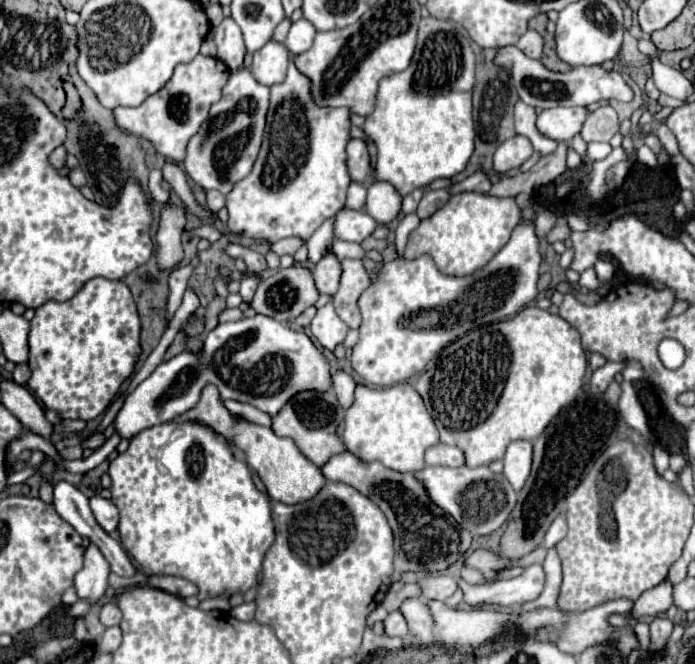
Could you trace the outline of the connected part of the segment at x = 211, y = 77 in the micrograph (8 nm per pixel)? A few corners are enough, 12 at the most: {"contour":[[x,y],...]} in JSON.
{"contour":[[197,55],[115,123],[147,137],[165,159],[189,139],[221,99],[229,69]]}

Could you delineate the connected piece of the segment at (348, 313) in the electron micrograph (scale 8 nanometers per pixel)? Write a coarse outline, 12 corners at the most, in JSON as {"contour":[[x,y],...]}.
{"contour":[[343,259],[333,305],[337,315],[359,329],[359,295],[371,279],[361,259]]}

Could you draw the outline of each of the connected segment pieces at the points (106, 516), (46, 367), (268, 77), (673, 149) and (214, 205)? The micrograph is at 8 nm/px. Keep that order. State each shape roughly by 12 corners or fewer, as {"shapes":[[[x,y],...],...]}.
{"shapes":[[[101,495],[89,499],[97,523],[117,529],[119,511]],[[123,281],[47,301],[27,387],[91,421],[133,375],[141,321]],[[269,41],[253,53],[251,73],[263,85],[285,79],[289,51]],[[665,123],[657,127],[657,137],[671,155],[679,151],[677,139]],[[207,191],[207,207],[219,211],[225,207],[225,195]]]}

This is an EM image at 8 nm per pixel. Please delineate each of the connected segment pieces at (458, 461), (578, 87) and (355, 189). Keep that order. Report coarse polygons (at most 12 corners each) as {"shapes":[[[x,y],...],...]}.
{"shapes":[[[435,445],[425,453],[429,467],[461,467],[465,455],[459,447]],[[513,45],[495,63],[535,109],[633,99],[619,71],[549,71]],[[351,183],[347,191],[347,209],[365,205],[367,189]]]}

